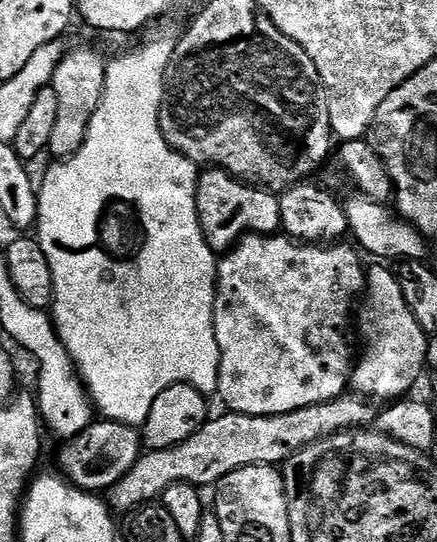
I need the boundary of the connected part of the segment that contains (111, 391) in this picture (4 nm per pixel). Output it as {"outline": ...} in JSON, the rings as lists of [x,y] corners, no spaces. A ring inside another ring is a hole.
{"outline":[[[159,37],[116,61],[106,62],[107,78],[103,92],[99,95],[99,106],[91,120],[87,138],[74,157],[55,163],[55,166],[43,177],[43,185],[38,186],[39,220],[37,222],[37,240],[41,251],[51,264],[55,300],[53,302],[53,324],[61,343],[71,357],[86,390],[91,404],[99,409],[104,418],[122,425],[142,427],[149,419],[153,399],[174,385],[192,385],[204,395],[211,395],[219,387],[219,348],[215,334],[215,274],[217,272],[217,254],[207,246],[206,239],[199,226],[199,212],[195,206],[195,187],[200,170],[196,162],[182,153],[175,152],[171,144],[159,130],[159,108],[163,106],[163,79],[167,75],[167,64],[171,61],[172,38]]]}

